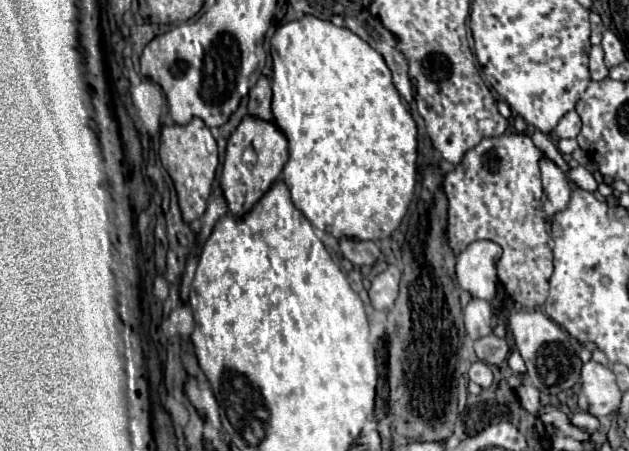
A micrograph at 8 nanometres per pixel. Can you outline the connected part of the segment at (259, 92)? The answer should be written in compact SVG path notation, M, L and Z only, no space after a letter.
M260 76L256 86L250 90L250 102L248 102L248 116L272 122L272 112L270 112L270 100L272 100L272 88L268 78Z

